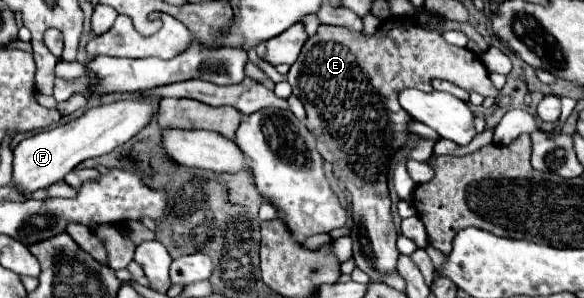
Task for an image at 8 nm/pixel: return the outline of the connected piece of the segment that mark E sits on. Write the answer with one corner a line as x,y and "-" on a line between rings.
391,16
383,22
373,36
321,24
317,34
305,42
297,62
287,74
293,94
305,106
305,122
317,138
319,154
333,164
335,178
345,182
351,194
353,260
373,282
385,274
393,274
399,258
387,188
387,166
393,154
407,144
413,118
401,110
397,94
405,88
433,92
431,78
445,78
481,96
497,98
499,94
479,54
447,44
439,30
421,26
413,18

